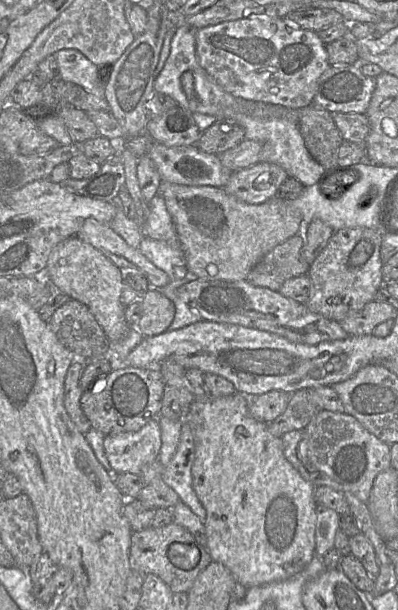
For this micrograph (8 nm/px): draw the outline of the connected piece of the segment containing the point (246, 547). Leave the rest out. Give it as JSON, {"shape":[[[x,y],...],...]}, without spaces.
{"shape":[[[239,392],[222,397],[211,397],[206,401],[193,400],[185,421],[191,427],[195,447],[194,461],[191,468],[192,487],[206,511],[204,522],[207,537],[206,549],[212,560],[226,566],[236,582],[247,589],[253,586],[285,580],[303,571],[315,553],[314,533],[316,522],[315,509],[317,505],[313,497],[315,486],[303,479],[299,472],[287,461],[283,453],[281,437],[272,435],[267,429],[266,422],[259,421],[250,415],[248,397]]]}

